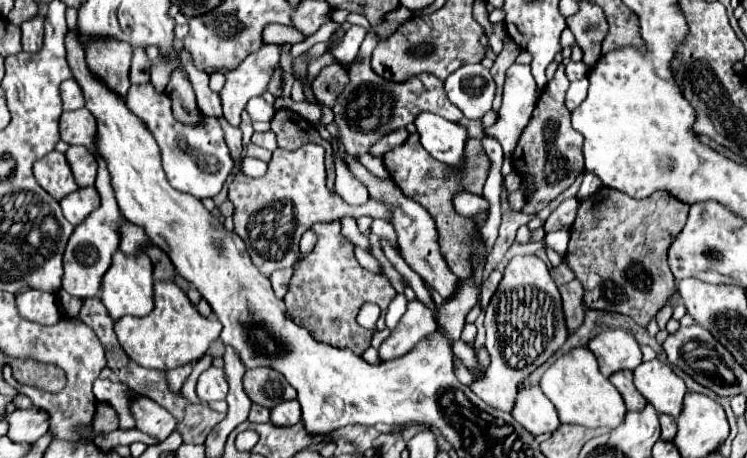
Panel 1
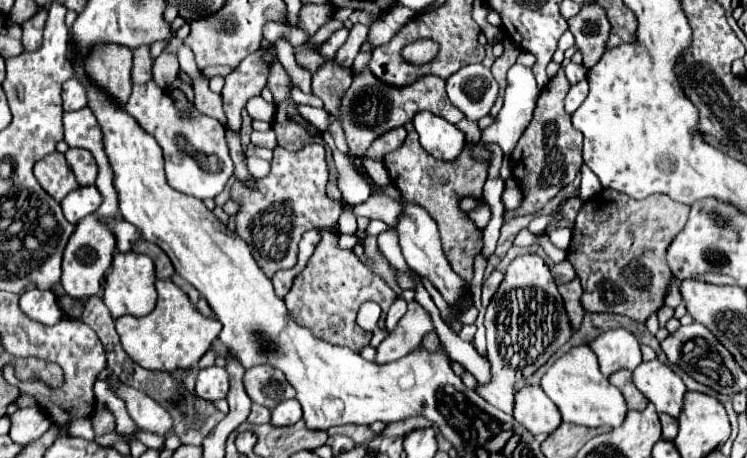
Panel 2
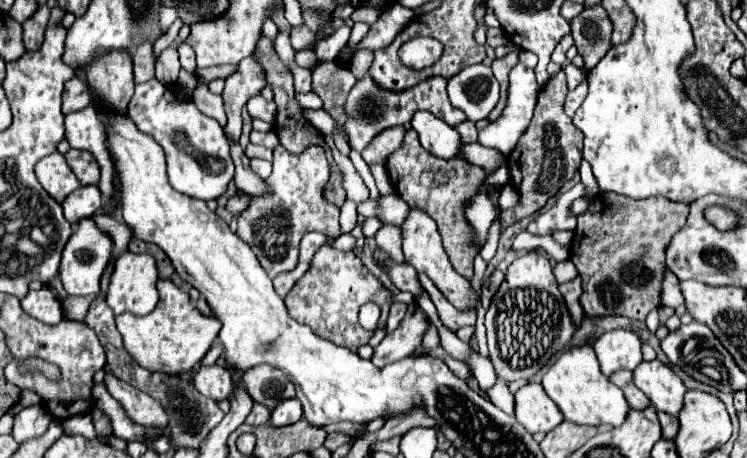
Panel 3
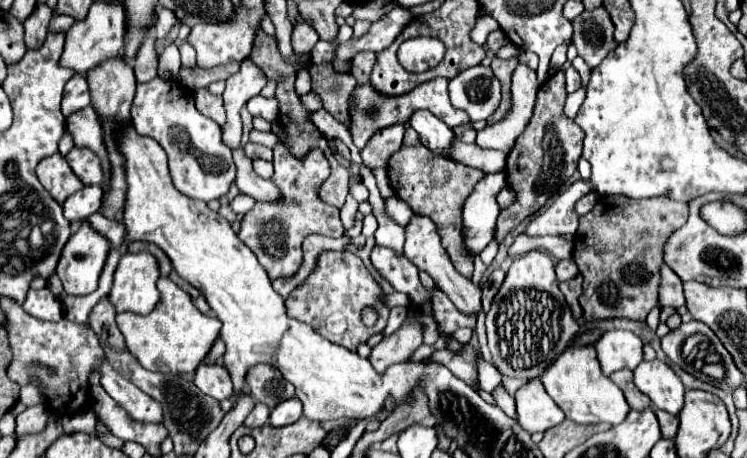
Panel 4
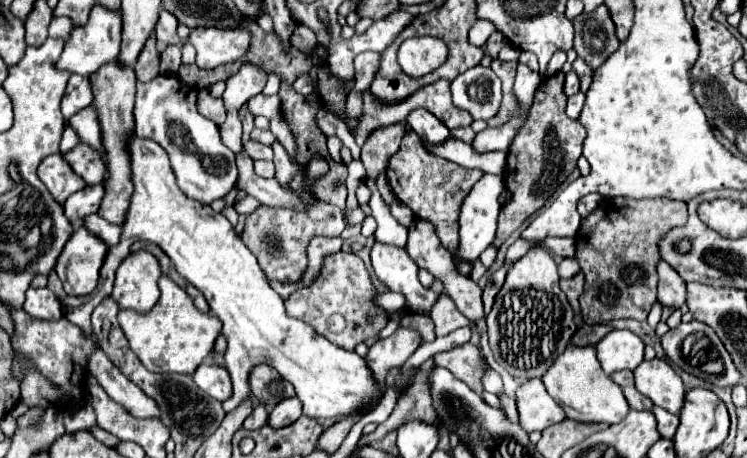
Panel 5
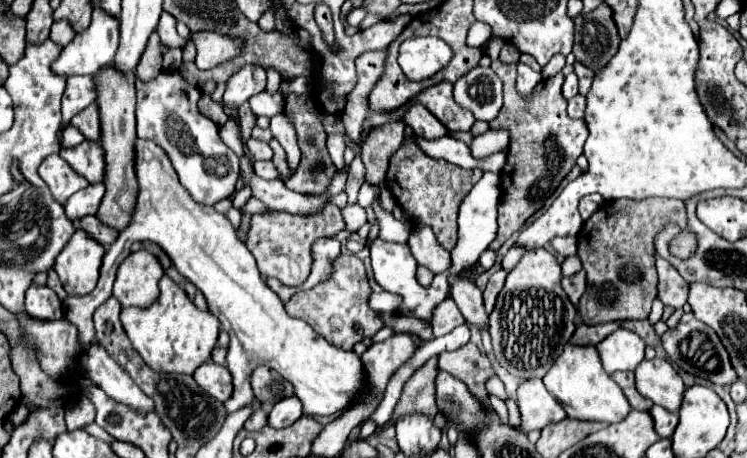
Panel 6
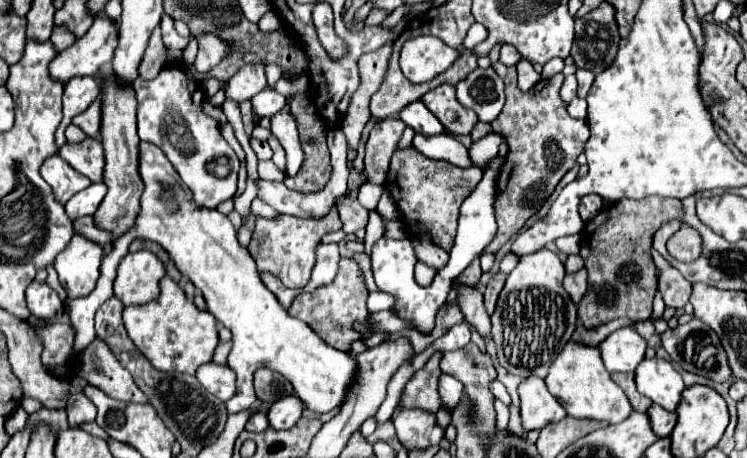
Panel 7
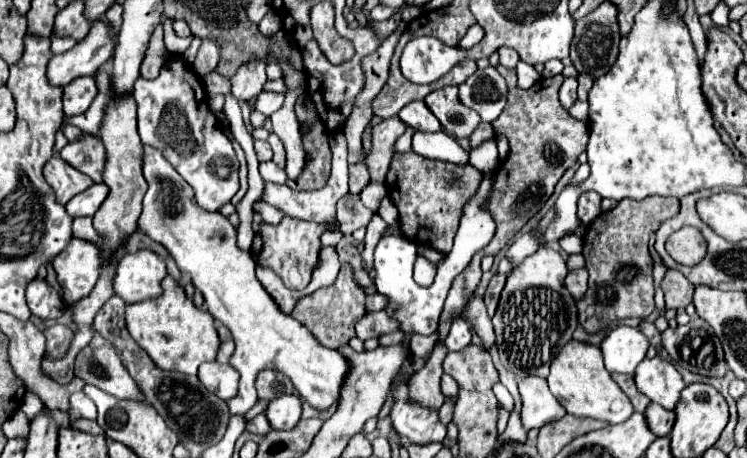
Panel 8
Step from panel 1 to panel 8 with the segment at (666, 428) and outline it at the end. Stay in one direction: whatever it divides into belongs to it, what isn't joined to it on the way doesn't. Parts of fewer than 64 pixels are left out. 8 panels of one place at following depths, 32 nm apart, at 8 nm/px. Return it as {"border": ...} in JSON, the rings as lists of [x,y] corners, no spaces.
{"border":[[[650,404],[644,412],[648,424],[650,424],[650,430],[656,434],[656,436],[668,436],[668,432],[672,430],[674,422],[676,422],[676,414],[670,412],[670,410],[664,410],[662,406],[658,404]]]}

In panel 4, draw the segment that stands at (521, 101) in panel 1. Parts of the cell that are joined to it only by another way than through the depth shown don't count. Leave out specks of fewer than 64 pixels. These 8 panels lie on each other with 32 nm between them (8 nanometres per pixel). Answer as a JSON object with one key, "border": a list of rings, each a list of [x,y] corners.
{"border":[[[518,64],[512,74],[512,88],[510,88],[512,100],[506,118],[480,130],[476,144],[482,148],[494,148],[508,154],[516,144],[518,136],[528,126],[538,88],[540,84],[536,82],[536,72],[524,64]]]}

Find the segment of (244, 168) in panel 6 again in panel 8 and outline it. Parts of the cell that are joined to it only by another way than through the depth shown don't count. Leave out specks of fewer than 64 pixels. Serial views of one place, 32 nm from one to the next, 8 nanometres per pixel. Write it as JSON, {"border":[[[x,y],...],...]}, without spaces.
{"border":[[[334,132],[328,136],[330,142],[330,150],[332,150],[332,162],[334,162],[334,172],[328,180],[328,184],[322,190],[316,192],[296,192],[290,190],[286,184],[274,184],[274,182],[264,182],[264,190],[262,190],[262,200],[272,204],[274,208],[278,208],[280,212],[300,218],[300,220],[314,220],[314,222],[334,222],[336,216],[336,202],[348,192],[348,148],[346,148],[346,138],[340,132]]]}

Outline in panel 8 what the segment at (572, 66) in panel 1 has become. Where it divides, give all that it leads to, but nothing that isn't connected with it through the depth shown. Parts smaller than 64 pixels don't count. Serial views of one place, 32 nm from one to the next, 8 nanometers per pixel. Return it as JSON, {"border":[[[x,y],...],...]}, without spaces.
{"border":[[[566,78],[562,88],[560,88],[560,102],[564,108],[570,108],[576,100],[576,88],[578,88],[578,82],[576,78]]]}

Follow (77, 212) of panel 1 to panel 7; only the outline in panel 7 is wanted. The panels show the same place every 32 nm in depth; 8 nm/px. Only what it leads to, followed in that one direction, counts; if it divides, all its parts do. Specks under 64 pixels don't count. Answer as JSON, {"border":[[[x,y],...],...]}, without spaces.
{"border":[[[102,182],[90,184],[88,188],[80,190],[66,202],[66,214],[70,216],[70,220],[82,218],[82,216],[92,216],[98,210],[104,196],[106,196],[106,184],[102,184]]]}

